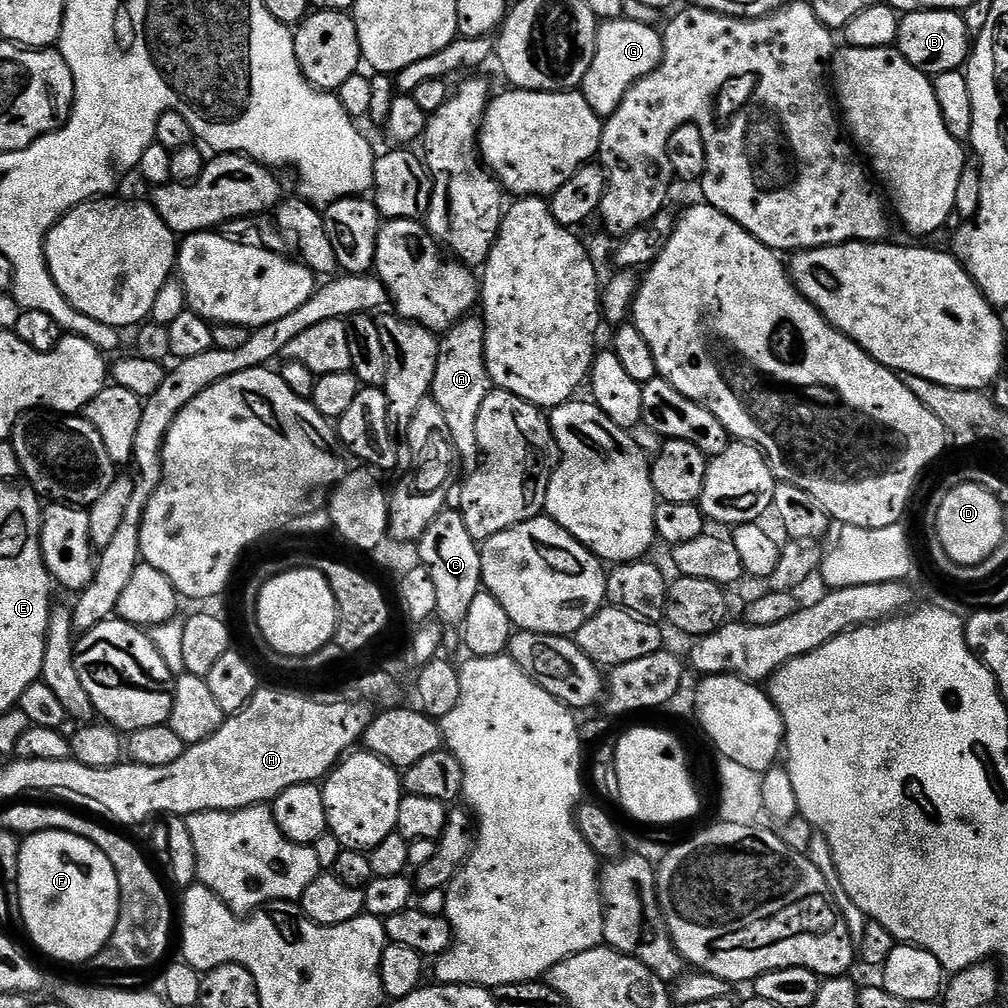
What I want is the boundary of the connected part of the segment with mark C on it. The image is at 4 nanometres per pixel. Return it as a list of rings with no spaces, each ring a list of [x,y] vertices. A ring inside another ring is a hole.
[[[445,510],[430,522],[426,534],[418,542],[419,563],[427,568],[430,578],[434,578],[434,591],[438,594],[436,616],[441,625],[463,625],[470,602],[482,591],[481,545],[470,534],[459,510]]]

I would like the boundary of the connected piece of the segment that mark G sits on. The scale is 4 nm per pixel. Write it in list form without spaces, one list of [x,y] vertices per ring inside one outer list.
[[[618,19],[603,21],[596,30],[596,53],[594,62],[590,62],[590,70],[586,70],[586,78],[582,85],[582,91],[586,102],[597,112],[601,118],[607,118],[618,110],[622,98],[642,78],[646,78],[662,62],[664,57],[664,37],[659,27],[634,22],[633,20]]]

